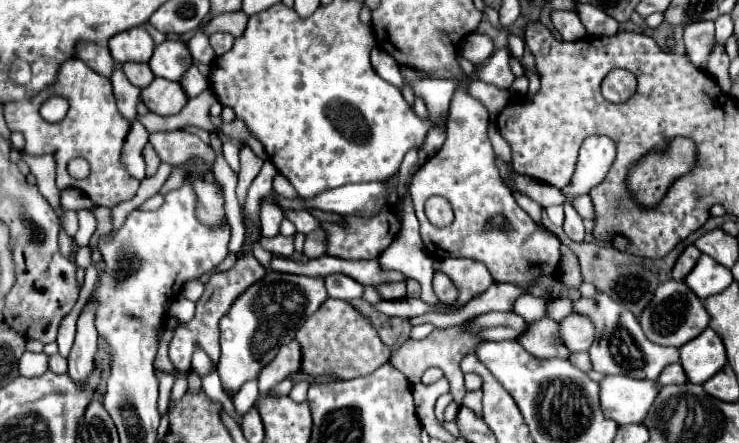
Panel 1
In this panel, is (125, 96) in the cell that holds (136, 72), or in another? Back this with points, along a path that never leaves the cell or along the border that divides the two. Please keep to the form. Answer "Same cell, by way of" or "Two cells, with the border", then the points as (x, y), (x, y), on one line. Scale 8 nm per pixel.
Two cells, with the border (121, 64), (121, 68), (123, 69), (124, 75), (126, 75), (126, 77), (130, 80), (130, 83), (133, 83), (136, 87), (139, 87), (141, 90)

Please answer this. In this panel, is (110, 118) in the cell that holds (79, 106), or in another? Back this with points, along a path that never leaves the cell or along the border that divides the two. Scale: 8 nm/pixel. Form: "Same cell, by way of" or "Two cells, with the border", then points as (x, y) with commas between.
Same cell, by way of (93, 116)

